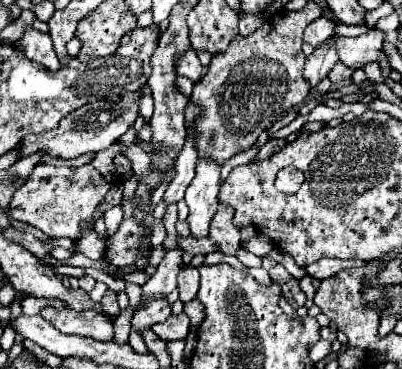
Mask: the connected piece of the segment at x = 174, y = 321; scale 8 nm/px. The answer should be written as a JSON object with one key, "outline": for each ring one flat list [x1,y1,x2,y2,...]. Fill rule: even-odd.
{"outline":[[187,314,179,316,169,316,165,322,159,322,151,326,151,330,161,336,163,340,183,340,190,331,190,320]]}

